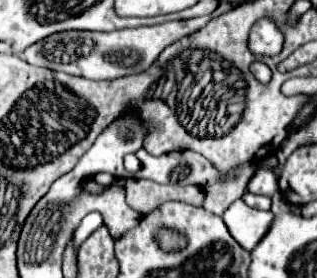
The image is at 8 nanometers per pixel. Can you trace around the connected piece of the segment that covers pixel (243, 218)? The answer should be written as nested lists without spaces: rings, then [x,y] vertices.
[[[236,200],[226,212],[224,212],[224,222],[232,238],[244,248],[252,250],[256,242],[260,242],[264,230],[268,228],[268,222],[272,222],[270,212],[260,212],[250,206],[244,206],[242,200]]]

